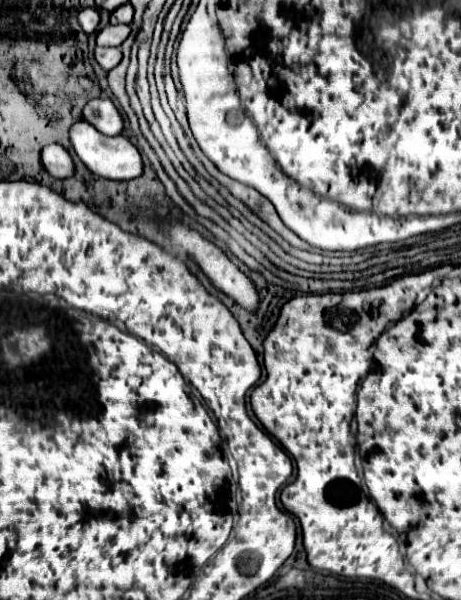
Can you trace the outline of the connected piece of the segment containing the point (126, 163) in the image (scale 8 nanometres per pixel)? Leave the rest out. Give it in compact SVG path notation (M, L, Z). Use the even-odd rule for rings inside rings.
M77 122L71 128L71 144L81 158L81 162L97 176L109 178L109 180L133 180L143 174L143 160L139 150L123 136L105 136L95 130L89 122Z

